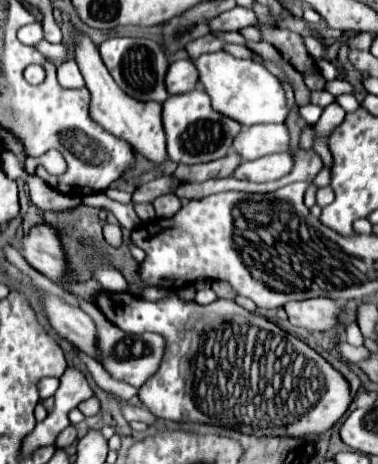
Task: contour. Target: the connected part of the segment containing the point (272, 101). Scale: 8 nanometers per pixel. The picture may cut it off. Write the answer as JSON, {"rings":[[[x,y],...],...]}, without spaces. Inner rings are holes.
{"rings":[[[225,51],[205,53],[195,59],[195,67],[199,69],[199,83],[203,91],[211,97],[213,109],[239,121],[241,125],[257,125],[257,123],[283,123],[287,117],[287,99],[281,83],[275,75],[271,75],[263,65],[251,59],[237,59]]]}

